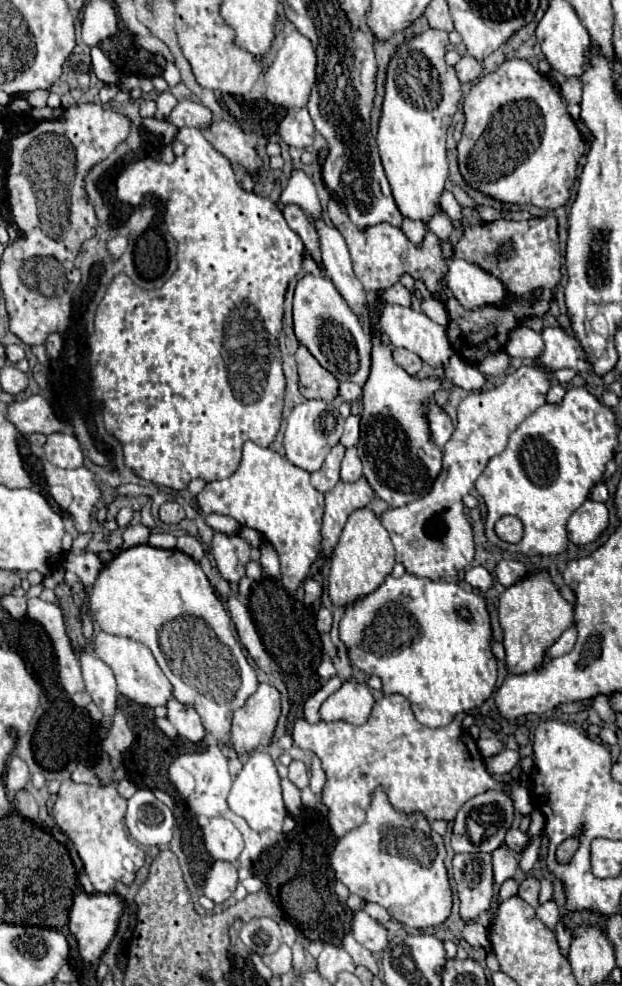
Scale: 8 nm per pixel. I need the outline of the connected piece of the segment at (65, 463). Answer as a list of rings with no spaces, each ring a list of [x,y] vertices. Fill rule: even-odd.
[[[68,432],[50,434],[44,450],[48,460],[58,468],[80,468],[85,460],[78,440],[74,438],[74,434]]]

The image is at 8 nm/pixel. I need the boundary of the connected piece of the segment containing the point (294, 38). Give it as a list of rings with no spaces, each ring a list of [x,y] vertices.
[[[298,30],[288,34],[282,42],[282,46],[276,52],[276,58],[264,72],[264,86],[266,86],[266,98],[274,104],[292,108],[292,106],[306,106],[310,90],[316,80],[316,52],[314,44],[306,40]]]

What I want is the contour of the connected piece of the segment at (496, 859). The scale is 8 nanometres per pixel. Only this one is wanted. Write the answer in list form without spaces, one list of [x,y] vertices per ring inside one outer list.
[[[502,846],[492,852],[492,866],[494,866],[494,882],[502,884],[504,880],[514,876],[518,868],[518,860],[510,848]]]

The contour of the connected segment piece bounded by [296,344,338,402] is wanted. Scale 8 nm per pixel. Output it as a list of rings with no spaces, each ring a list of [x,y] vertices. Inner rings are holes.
[[[298,346],[296,350],[298,374],[300,374],[300,392],[304,398],[320,398],[332,402],[338,394],[338,380],[314,360],[306,346]]]

